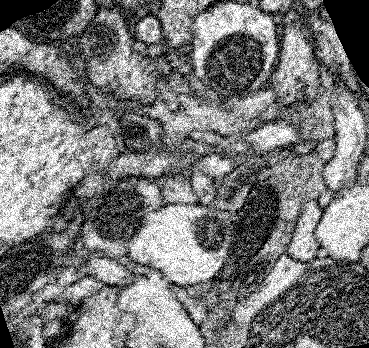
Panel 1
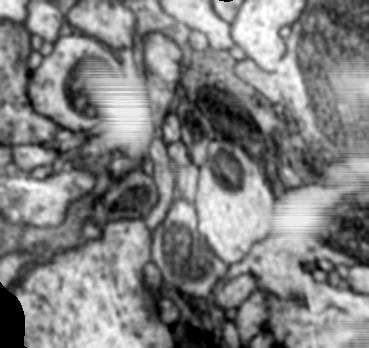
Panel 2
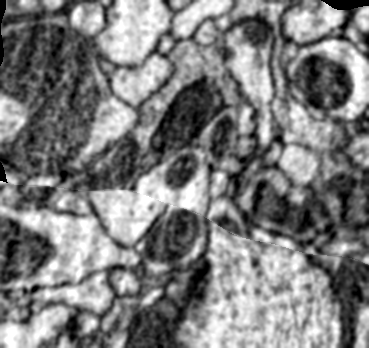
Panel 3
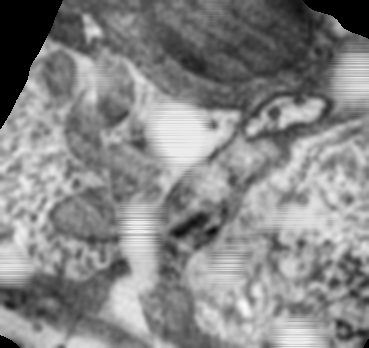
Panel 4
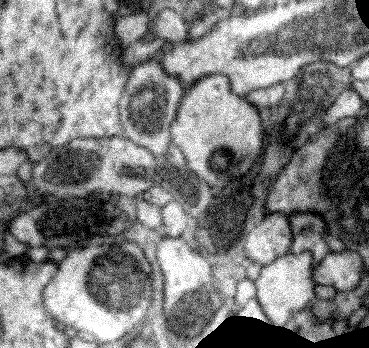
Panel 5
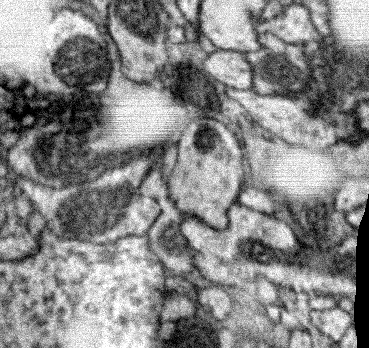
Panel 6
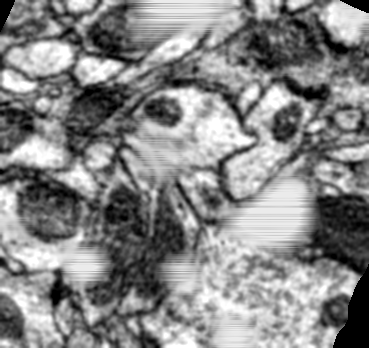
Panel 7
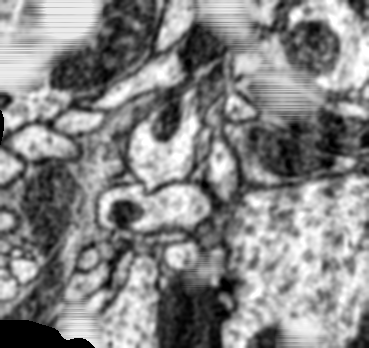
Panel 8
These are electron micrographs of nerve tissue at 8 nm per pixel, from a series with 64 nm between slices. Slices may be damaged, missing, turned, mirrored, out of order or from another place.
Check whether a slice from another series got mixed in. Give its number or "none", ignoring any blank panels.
4

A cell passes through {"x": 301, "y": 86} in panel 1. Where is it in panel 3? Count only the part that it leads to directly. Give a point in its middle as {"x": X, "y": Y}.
{"x": 314, "y": 19}

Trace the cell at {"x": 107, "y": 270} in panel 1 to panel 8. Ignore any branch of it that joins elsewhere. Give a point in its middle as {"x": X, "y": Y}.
{"x": 184, "y": 255}

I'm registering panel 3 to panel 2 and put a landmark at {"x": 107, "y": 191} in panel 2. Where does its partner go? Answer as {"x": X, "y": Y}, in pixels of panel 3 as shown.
{"x": 300, "y": 196}

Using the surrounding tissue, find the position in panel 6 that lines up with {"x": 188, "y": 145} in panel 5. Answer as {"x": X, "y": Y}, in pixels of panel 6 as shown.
{"x": 181, "y": 171}

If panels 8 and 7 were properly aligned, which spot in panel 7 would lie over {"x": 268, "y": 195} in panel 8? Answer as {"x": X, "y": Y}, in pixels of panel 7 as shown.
{"x": 203, "y": 249}

